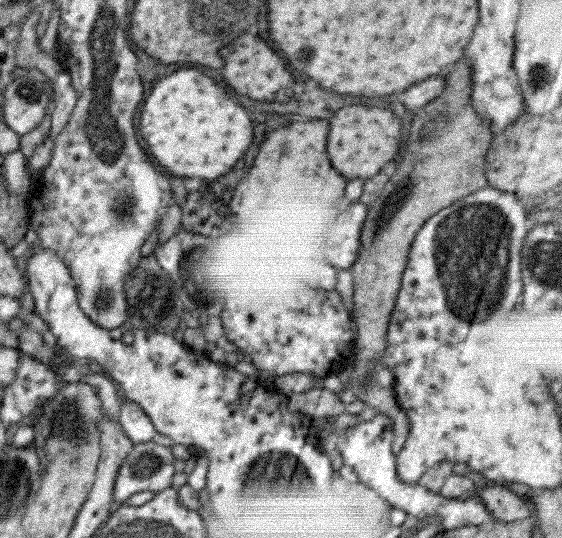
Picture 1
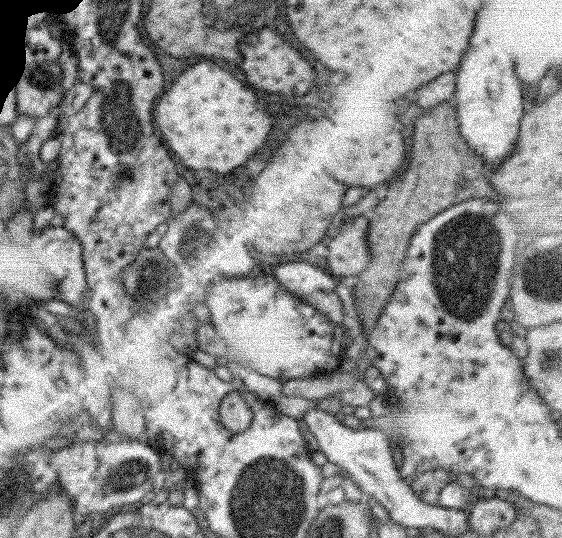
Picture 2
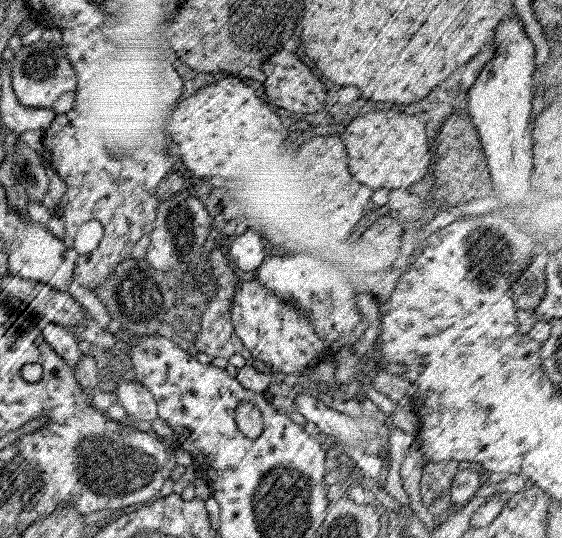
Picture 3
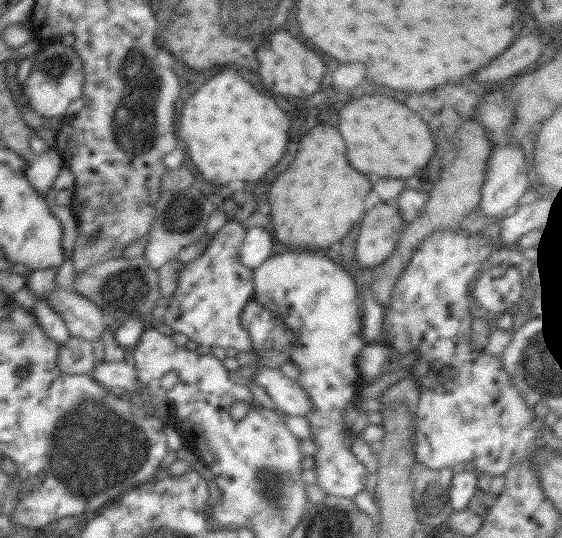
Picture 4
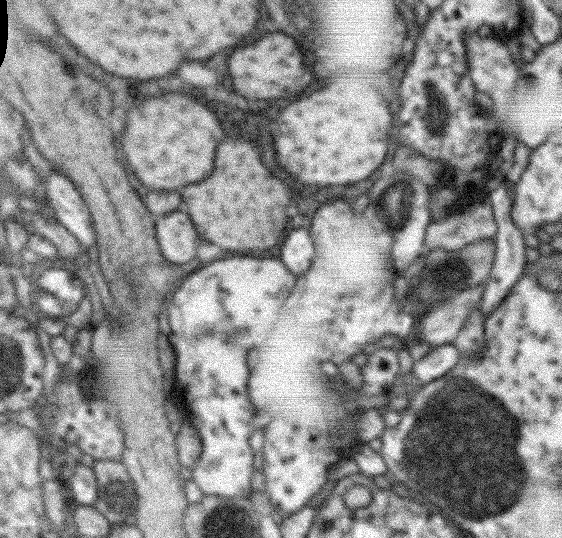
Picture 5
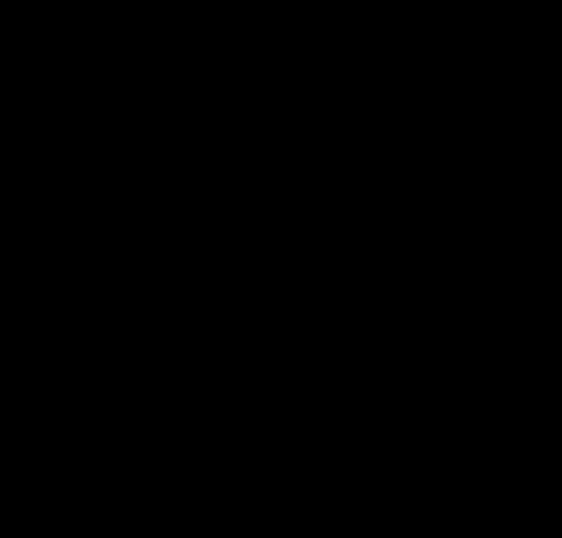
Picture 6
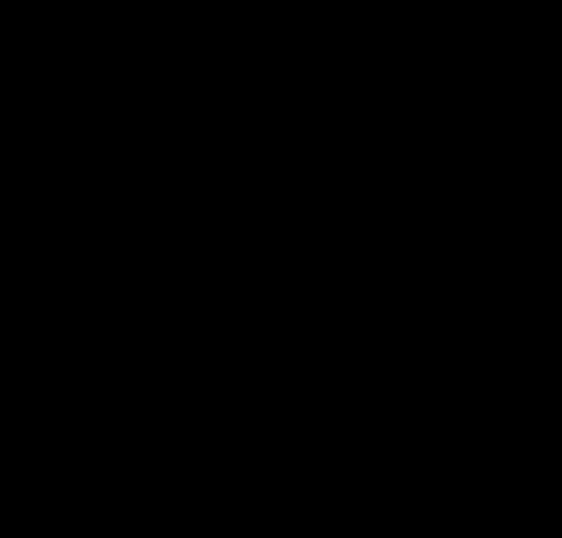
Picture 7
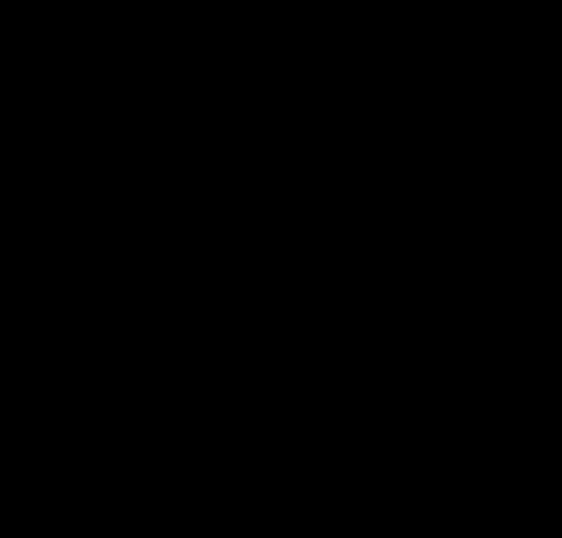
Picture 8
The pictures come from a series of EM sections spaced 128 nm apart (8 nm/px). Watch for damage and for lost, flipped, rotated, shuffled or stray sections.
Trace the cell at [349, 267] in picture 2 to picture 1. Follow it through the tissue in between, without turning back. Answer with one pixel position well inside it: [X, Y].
[340, 243]

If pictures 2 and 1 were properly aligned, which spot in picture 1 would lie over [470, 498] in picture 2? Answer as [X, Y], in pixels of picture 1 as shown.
[478, 490]

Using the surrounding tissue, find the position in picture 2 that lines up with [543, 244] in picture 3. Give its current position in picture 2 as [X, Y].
[521, 242]

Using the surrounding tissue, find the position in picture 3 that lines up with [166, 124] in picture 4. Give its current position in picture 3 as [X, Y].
[165, 120]

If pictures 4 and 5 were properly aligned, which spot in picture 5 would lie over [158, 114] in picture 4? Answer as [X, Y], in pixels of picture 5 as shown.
[421, 112]

